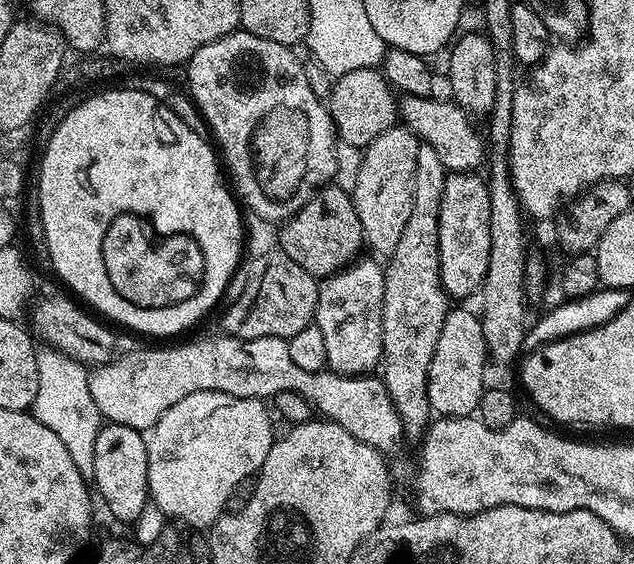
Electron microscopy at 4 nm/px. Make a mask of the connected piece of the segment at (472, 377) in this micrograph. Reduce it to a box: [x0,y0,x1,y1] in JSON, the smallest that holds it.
[427,305,486,419]

